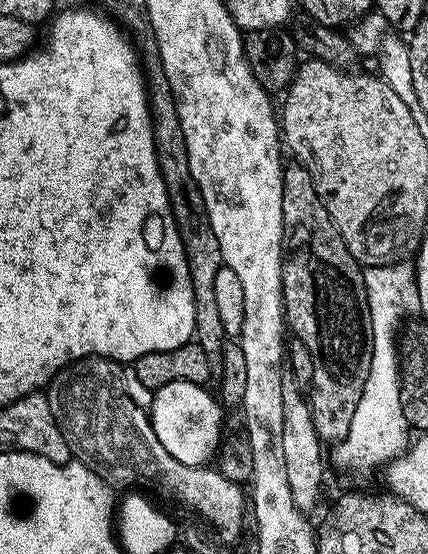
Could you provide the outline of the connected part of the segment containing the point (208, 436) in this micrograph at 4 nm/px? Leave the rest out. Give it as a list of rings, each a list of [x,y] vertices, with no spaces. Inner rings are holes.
[[[168,386],[165,388],[154,389],[151,406],[149,409],[149,419],[153,430],[157,434],[157,442],[177,458],[185,466],[202,468],[210,465],[216,459],[217,453],[221,447],[219,435],[223,432],[223,411],[224,405],[218,399],[207,400],[208,389],[203,386]]]

